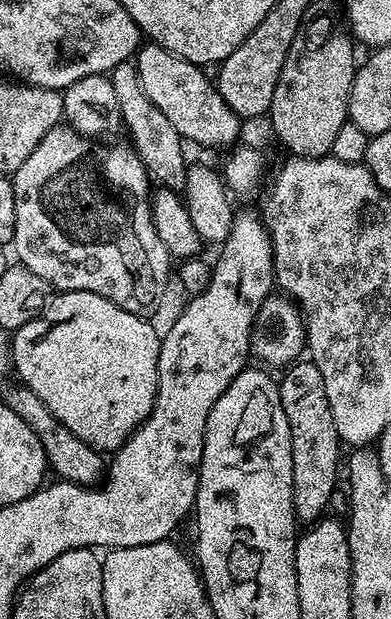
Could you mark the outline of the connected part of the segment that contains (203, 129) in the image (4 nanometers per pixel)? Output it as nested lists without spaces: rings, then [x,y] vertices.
[[[146,43],[139,48],[133,63],[140,75],[140,87],[144,87],[144,95],[160,107],[160,112],[172,122],[183,142],[195,141],[198,145],[211,145],[218,149],[221,145],[233,146],[234,140],[241,131],[243,122],[224,103],[217,84],[205,77],[203,66],[194,65],[159,45]]]

